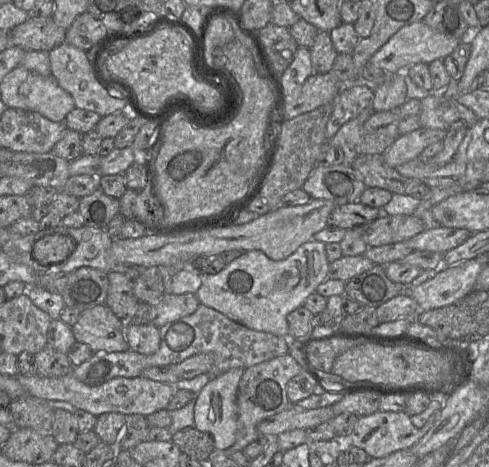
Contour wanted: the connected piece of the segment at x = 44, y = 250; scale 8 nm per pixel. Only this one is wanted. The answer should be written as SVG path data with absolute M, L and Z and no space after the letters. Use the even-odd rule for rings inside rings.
M47 235L35 243L33 254L44 265L57 265L66 261L75 251L75 247L75 239L70 235Z

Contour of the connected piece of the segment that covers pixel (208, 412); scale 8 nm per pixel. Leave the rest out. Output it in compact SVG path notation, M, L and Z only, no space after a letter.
M233 368L212 378L195 395L194 427L208 433L214 440L216 451L231 447L236 440L237 429L237 389L245 369Z

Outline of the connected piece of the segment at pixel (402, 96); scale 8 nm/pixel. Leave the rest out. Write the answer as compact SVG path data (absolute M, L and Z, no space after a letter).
M389 73L386 80L374 88L371 109L374 112L397 110L407 99L407 87L403 75Z

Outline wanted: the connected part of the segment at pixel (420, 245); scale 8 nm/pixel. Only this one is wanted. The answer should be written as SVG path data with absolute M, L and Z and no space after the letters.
M429 227L406 242L412 250L432 251L441 254L463 243L471 233L463 228Z

